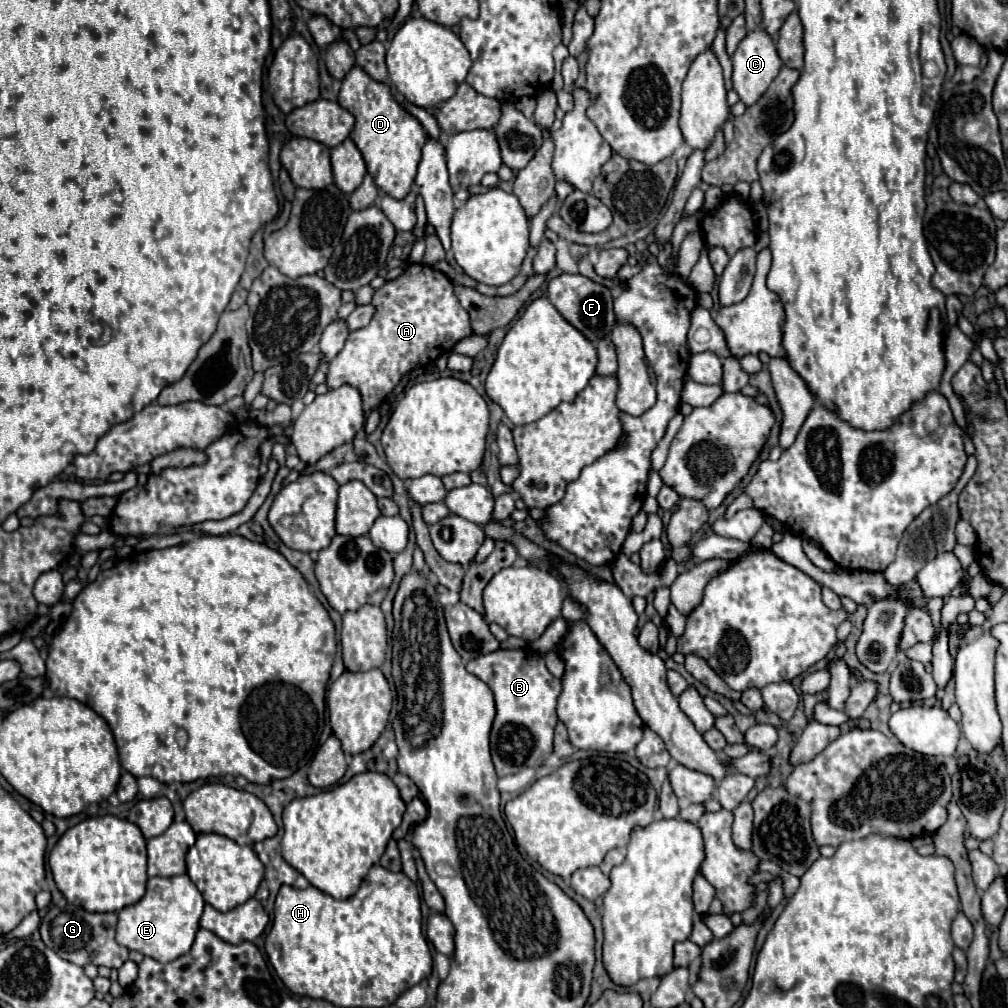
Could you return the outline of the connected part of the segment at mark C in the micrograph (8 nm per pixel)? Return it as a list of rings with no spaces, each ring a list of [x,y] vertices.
[[[764,29],[758,31],[750,31],[744,41],[740,41],[736,53],[732,55],[732,63],[734,63],[734,73],[732,73],[732,89],[738,93],[740,101],[750,107],[754,105],[770,87],[770,83],[774,81],[774,77],[778,75],[782,61],[776,53],[776,45],[774,39],[768,37],[768,33]]]

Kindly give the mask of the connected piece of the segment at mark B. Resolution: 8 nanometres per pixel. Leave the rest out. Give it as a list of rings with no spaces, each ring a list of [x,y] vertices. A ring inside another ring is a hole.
[[[498,649],[468,661],[466,671],[482,679],[494,693],[496,719],[490,733],[490,747],[498,777],[518,773],[524,767],[540,767],[552,753],[552,737],[558,721],[556,699],[560,695],[560,679],[546,669],[544,657],[532,649]]]

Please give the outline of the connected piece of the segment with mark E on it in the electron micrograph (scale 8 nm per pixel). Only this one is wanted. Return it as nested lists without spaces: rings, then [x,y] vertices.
[[[188,875],[152,877],[148,879],[146,895],[138,903],[128,905],[118,913],[116,943],[152,957],[158,963],[170,963],[190,951],[196,931],[200,929],[198,921],[202,909],[204,899]]]

